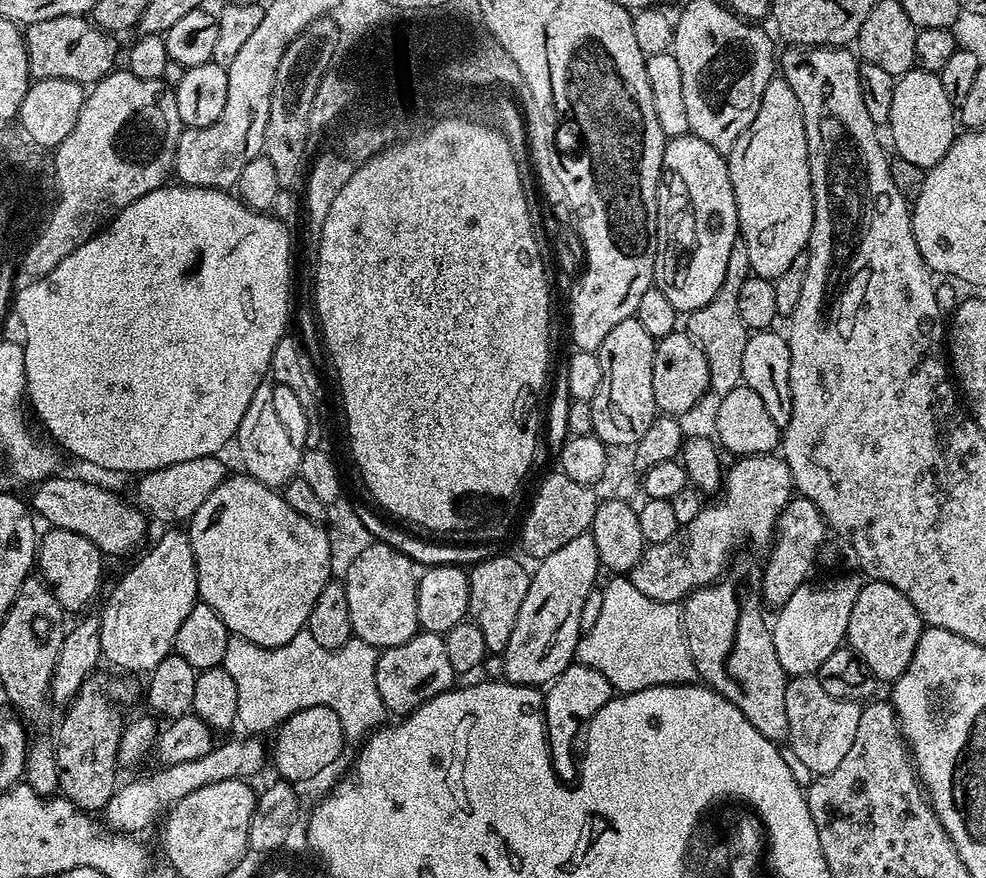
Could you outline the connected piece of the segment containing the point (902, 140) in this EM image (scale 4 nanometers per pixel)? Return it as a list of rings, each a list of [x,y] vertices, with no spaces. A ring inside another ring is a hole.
[[[917,66],[897,79],[886,128],[887,131],[892,131],[892,144],[896,147],[895,155],[906,158],[906,162],[914,162],[914,166],[927,170],[942,159],[958,135],[958,116],[954,111],[953,100],[948,97],[946,90],[942,90],[942,82],[937,73],[925,72],[923,68]]]

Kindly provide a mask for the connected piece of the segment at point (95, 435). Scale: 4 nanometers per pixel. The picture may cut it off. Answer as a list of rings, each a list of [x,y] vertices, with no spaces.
[[[173,184],[173,188],[161,186],[130,202],[86,243],[62,258],[50,274],[35,277],[28,282],[32,284],[21,292],[19,289],[14,296],[14,312],[20,315],[24,327],[24,386],[31,411],[34,416],[36,411],[37,418],[61,449],[64,447],[70,455],[108,472],[157,472],[174,462],[223,453],[223,448],[233,443],[254,390],[269,375],[274,346],[286,335],[288,299],[292,296],[292,240],[283,222],[268,216],[272,214],[267,211],[248,207],[231,191]]]

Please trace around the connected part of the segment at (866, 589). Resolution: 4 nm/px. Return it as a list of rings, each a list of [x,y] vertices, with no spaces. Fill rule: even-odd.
[[[868,580],[860,584],[858,598],[854,598],[846,644],[855,650],[860,661],[877,681],[891,682],[898,679],[902,670],[906,670],[910,664],[914,646],[918,644],[918,638],[925,627],[918,610],[914,610],[910,598],[906,598],[902,590],[894,590],[894,586],[881,580]]]

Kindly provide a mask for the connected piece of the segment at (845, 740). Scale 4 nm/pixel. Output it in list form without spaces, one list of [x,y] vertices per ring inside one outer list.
[[[793,675],[786,686],[786,722],[788,723],[786,744],[787,747],[792,747],[792,752],[796,755],[795,763],[797,765],[800,763],[806,771],[816,776],[824,776],[830,770],[834,770],[834,766],[838,766],[838,762],[846,758],[846,753],[854,742],[860,709],[861,705],[855,700],[843,700],[826,694],[815,675]]]

